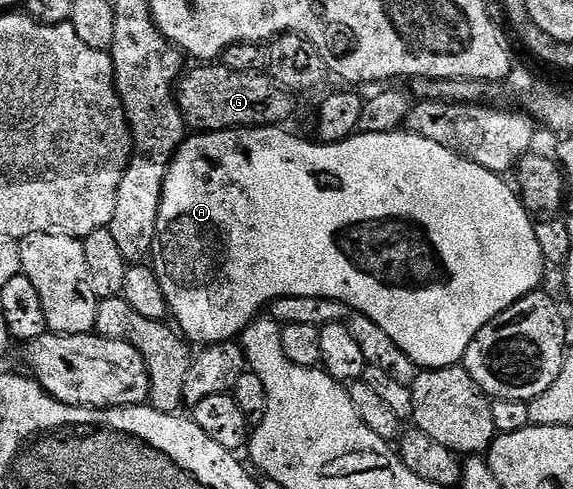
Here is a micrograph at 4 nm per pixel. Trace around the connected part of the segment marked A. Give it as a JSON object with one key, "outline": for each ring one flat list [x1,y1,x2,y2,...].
{"outline":[[269,125,267,127,233,129,231,131,196,133,191,137,185,138,184,142,181,143,178,150,176,150,176,156,173,157,172,163,168,166,168,172,166,173,164,184,162,185,158,221,156,222,156,239,152,242,150,252,150,266,152,270,156,272,158,285,161,286,161,295,165,298,165,304,168,306,167,314,171,316,172,319,173,317,176,318,177,324,175,323,175,326,178,328,179,334,183,336,189,344,207,345,235,340,237,336,243,332,244,328,263,312,260,310,262,310,264,306,265,310,269,305,275,303,277,299,322,297,323,299,333,299,339,303,345,303,353,312,370,317,370,321,377,323,377,325,392,338,394,345,398,345,398,349,402,349,402,353,406,353,406,357,412,359,417,368,435,369,438,367,455,367,463,360,466,349,470,345,470,341,474,341,474,337,478,333,478,329,482,329,482,325,486,325,491,319,498,317,498,313,502,313,510,305,514,305,523,295,531,295,533,291,541,286,540,278,544,275,546,262,536,241,534,223,528,220,528,218,530,218,529,212,526,210,524,204,520,202,517,192,513,190,513,188,511,191,511,189,503,183,504,179,501,178,499,174,479,167,478,164,474,164,470,160,456,155,450,149,435,144,434,141,427,140,426,137,409,134,408,131,404,129,387,131,386,133,355,133,347,139,342,140,340,143,323,143,319,141,307,143,306,140,299,139,298,136,291,135,288,131,280,130,284,129,276,125]]}

